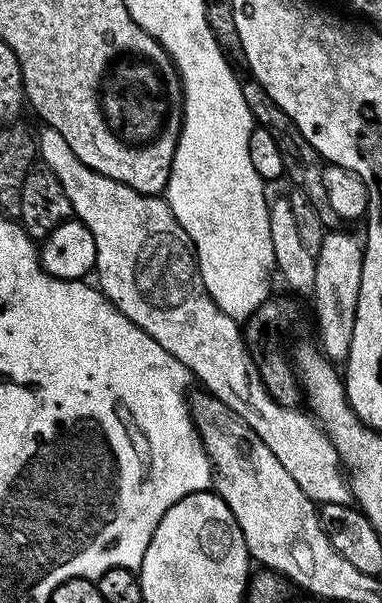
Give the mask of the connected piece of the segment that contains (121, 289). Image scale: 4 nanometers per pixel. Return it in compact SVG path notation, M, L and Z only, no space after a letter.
M48 128L42 129L42 134L36 135L37 152L44 169L55 172L59 176L59 184L63 184L63 192L67 192L67 200L71 200L71 208L76 221L81 222L95 236L95 282L102 294L108 298L110 304L127 320L131 320L155 344L159 344L175 360L179 360L189 369L190 375L202 382L204 389L213 397L218 398L231 412L235 412L275 452L275 457L283 468L303 488L303 492L315 504L327 502L348 503L351 491L347 481L346 471L341 465L341 457L337 455L336 448L325 434L325 429L317 423L316 418L310 416L304 409L290 408L275 404L263 384L257 371L249 347L245 345L245 336L238 319L227 316L211 300L205 287L205 278L197 267L197 254L193 250L193 242L187 232L175 220L168 202L164 197L151 194L140 194L135 188L127 188L119 180L111 180L83 164L71 148L67 148L67 140L59 136L59 132Z

